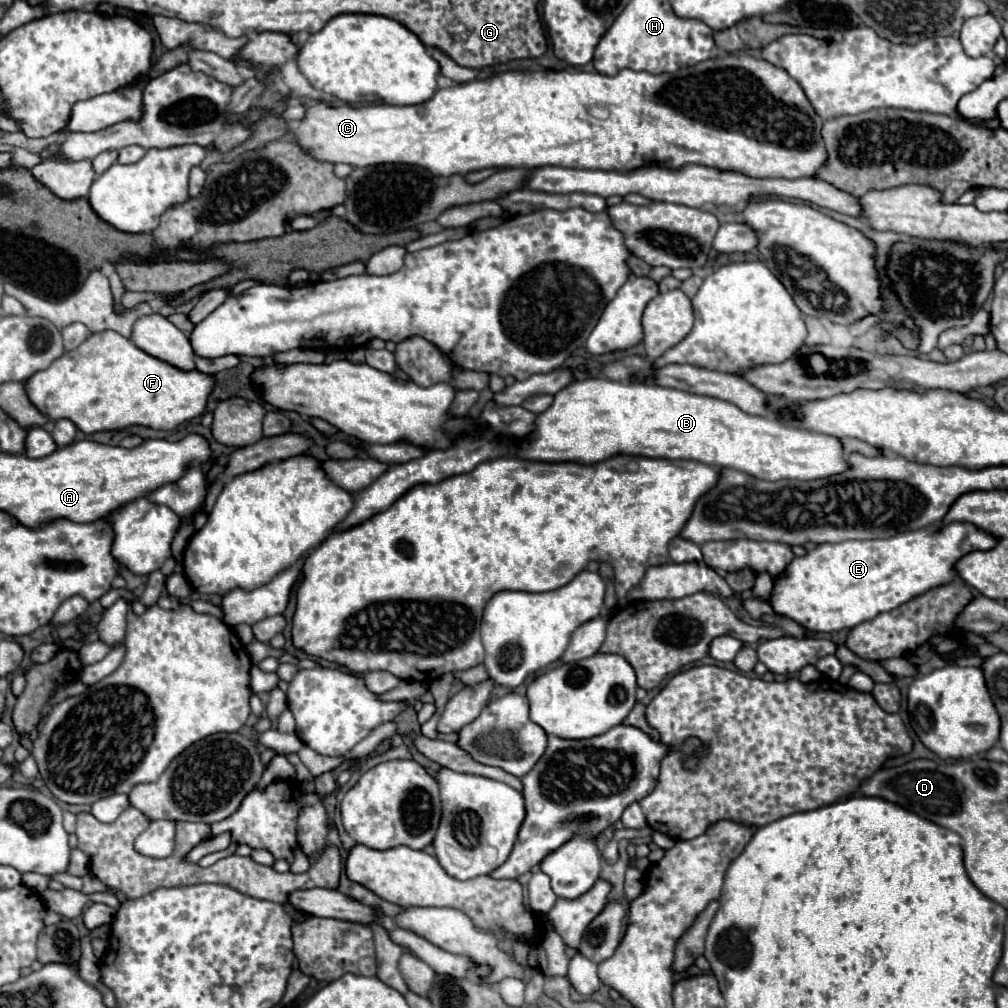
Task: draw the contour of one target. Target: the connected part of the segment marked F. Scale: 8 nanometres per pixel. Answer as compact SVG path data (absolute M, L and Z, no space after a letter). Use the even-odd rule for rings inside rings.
M118 332L90 334L78 348L56 358L46 370L26 380L28 398L52 420L68 418L84 434L124 430L140 424L154 430L174 430L184 420L204 414L216 376L180 370L140 350Z

